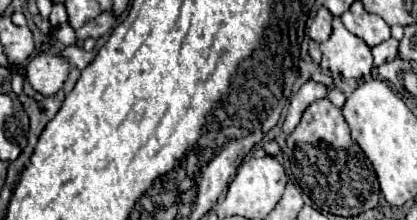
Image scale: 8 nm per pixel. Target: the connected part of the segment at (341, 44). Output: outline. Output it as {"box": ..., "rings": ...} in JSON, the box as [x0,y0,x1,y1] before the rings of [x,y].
{"box":[320,18,374,80],"rings":[[[334,18],[334,30],[326,42],[320,44],[324,70],[342,76],[344,80],[370,80],[374,60],[366,42],[344,28],[340,18]]]}

